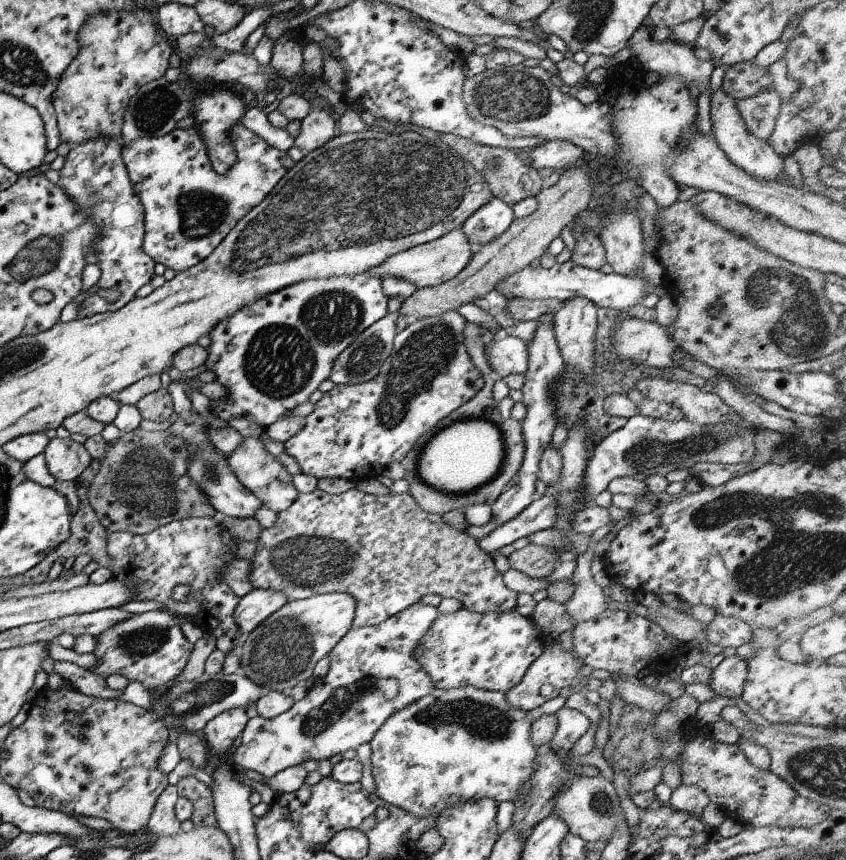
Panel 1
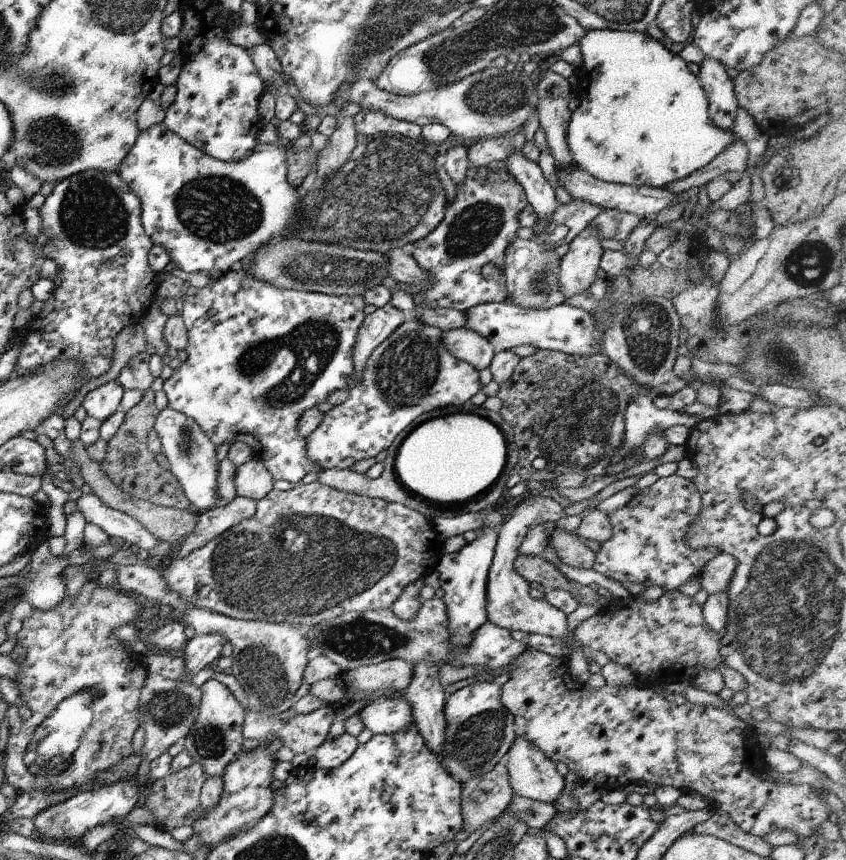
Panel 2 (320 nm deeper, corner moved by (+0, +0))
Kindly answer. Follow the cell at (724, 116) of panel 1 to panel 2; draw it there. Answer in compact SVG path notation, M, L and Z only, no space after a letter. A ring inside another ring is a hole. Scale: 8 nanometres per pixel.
M705 57L697 65L696 76L708 102L707 112L711 122L724 131L731 131L738 108L732 80L723 65L712 58Z

